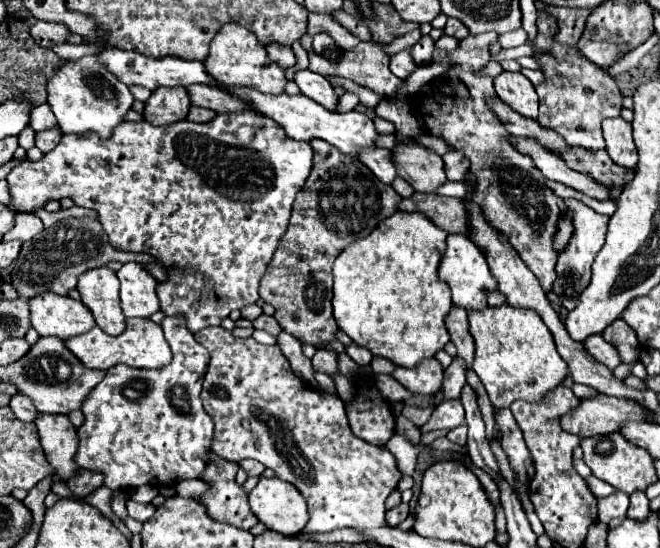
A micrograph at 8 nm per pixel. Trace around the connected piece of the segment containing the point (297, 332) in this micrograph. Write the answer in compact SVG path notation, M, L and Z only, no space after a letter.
M311 140L311 146L315 150L311 176L307 178L305 186L301 188L301 192L295 198L289 228L287 228L287 232L275 252L273 262L269 264L265 276L261 278L259 294L267 304L271 304L275 308L275 320L279 322L279 326L285 332L293 334L295 338L299 338L307 344L317 346L317 344L325 344L325 342L333 340L333 336L337 332L337 322L331 314L331 298L333 298L333 294L331 294L331 288L333 288L331 266L333 266L335 258L353 240L369 236L371 230L379 222L389 218L397 210L401 196L389 184L379 182L367 166L363 166L359 160L351 160L351 158L343 156L335 146L331 146L323 140Z

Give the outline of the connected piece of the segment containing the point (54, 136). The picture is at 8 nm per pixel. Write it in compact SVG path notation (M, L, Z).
M51 128L51 130L43 130L43 132L39 132L35 136L35 146L43 154L47 154L47 152L51 152L51 148L55 148L59 144L59 140L61 140L61 130L59 128Z

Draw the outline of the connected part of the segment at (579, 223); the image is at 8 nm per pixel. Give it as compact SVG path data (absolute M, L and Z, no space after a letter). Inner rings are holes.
M565 200L565 208L567 208L569 214L573 214L575 232L573 232L573 238L571 238L569 246L559 254L559 260L557 260L557 280L555 280L553 290L561 298L563 306L567 310L573 310L577 300L579 300L579 294L587 288L587 284L591 280L591 264L593 264L599 248L603 248L603 244L605 244L605 230L607 230L609 216L593 212L591 208L587 208L579 200Z

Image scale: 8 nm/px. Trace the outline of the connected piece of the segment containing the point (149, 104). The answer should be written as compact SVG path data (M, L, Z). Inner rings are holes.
M157 88L145 102L143 118L153 126L169 126L185 120L189 106L185 88Z

